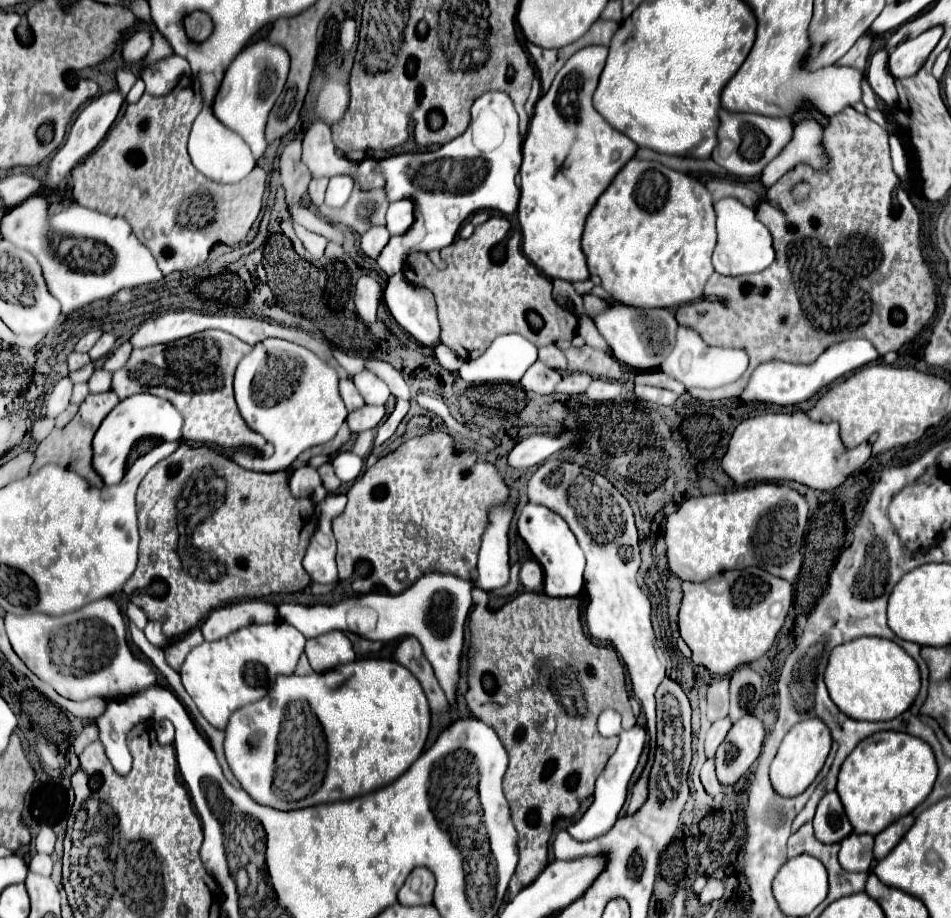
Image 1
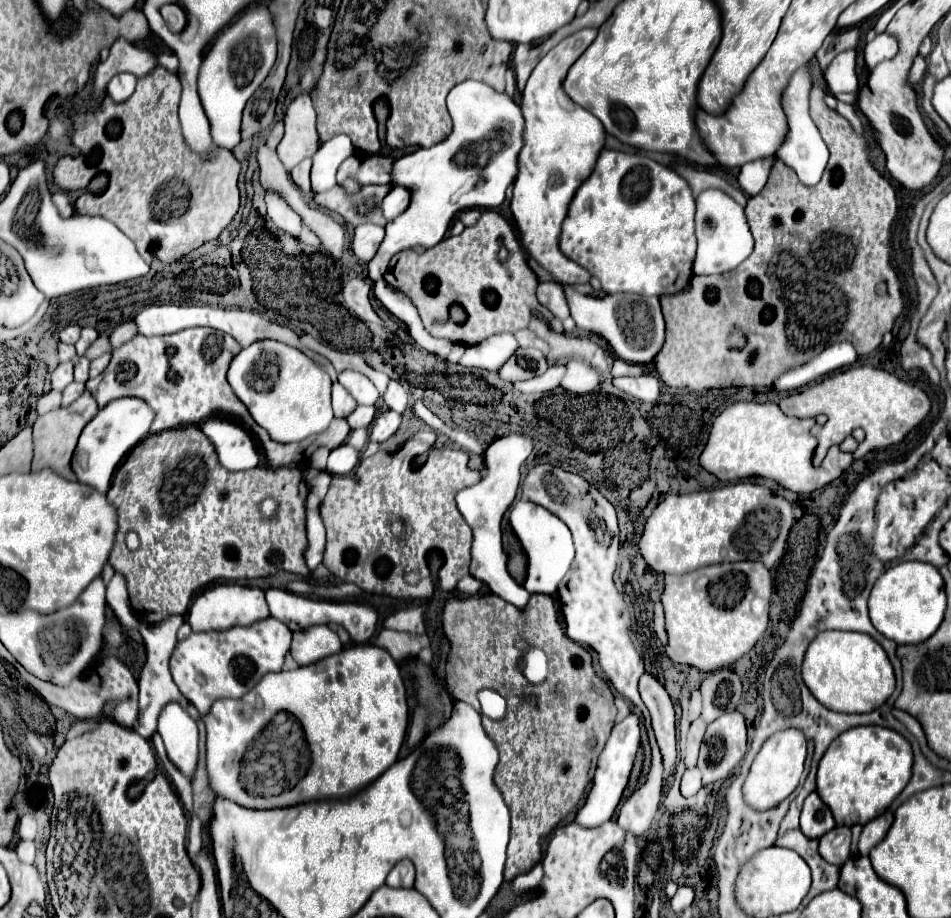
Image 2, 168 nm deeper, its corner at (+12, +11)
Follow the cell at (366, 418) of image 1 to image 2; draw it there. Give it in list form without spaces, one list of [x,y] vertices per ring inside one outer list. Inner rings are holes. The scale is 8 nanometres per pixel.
[[[358,406],[350,416],[348,416],[348,424],[352,430],[356,428],[368,428],[374,420],[374,412],[376,408],[374,406]]]

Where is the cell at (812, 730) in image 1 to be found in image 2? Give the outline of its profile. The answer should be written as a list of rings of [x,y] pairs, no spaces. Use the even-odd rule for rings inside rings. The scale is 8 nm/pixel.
[[[794,728],[776,732],[772,738],[768,738],[764,742],[762,750],[756,754],[756,758],[750,766],[748,778],[742,786],[744,802],[756,810],[768,810],[768,808],[776,808],[784,798],[788,798],[796,790],[800,776],[804,772],[804,760],[806,760],[806,752],[808,752],[806,748],[808,748],[808,742],[806,742],[804,734]]]

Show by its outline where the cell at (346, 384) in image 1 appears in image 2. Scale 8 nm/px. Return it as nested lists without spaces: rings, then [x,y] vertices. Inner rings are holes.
[[[334,382],[332,386],[332,408],[334,408],[334,416],[336,418],[346,418],[354,412],[356,408],[356,400],[352,396],[348,396],[348,392],[338,384]]]

